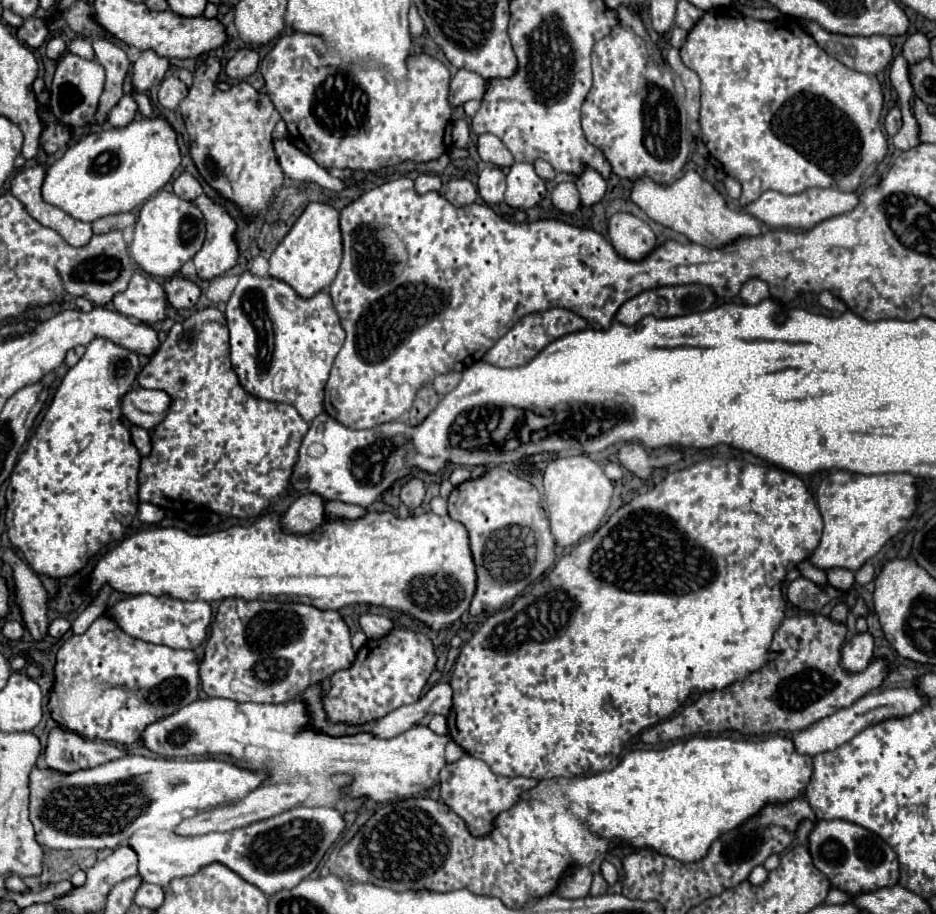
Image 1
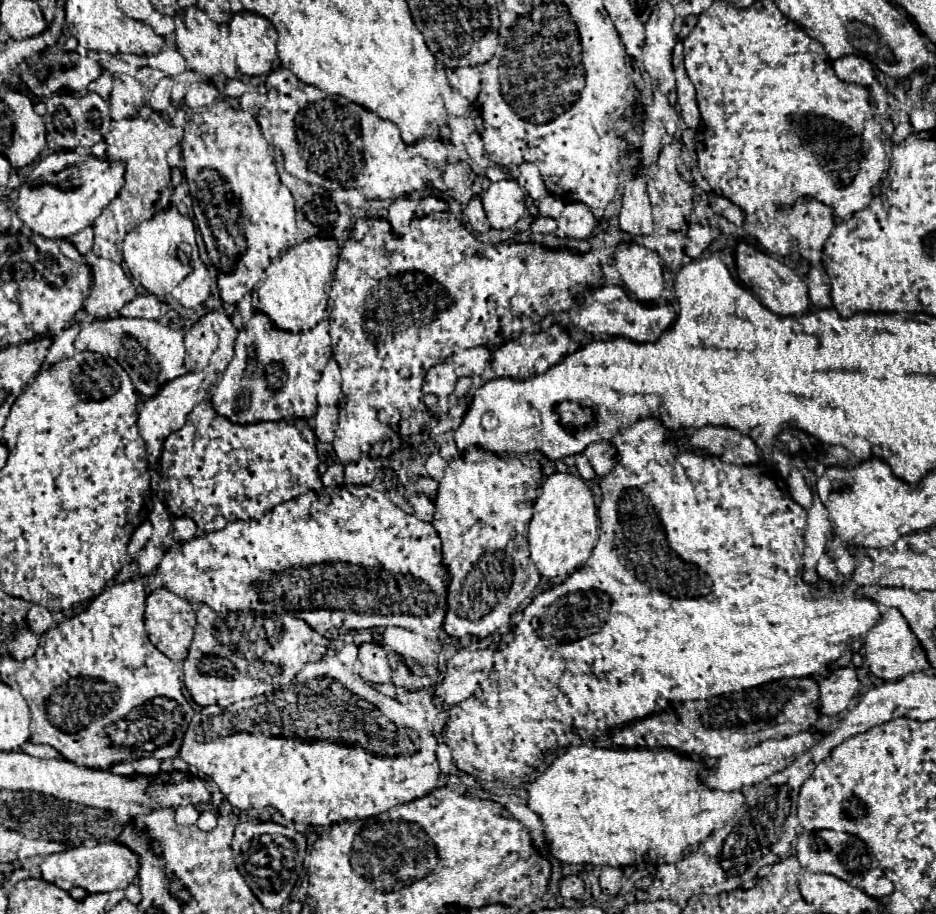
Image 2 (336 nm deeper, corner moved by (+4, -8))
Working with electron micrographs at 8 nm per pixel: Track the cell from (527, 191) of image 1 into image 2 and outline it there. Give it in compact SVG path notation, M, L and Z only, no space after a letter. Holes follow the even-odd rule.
M500 180L490 184L488 190L482 192L480 200L486 212L488 224L496 230L512 228L524 214L520 188L512 180Z

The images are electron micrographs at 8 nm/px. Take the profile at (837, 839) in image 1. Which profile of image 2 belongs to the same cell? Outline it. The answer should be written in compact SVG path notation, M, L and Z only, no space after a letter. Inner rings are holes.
M834 830L806 832L796 838L796 860L802 866L802 870L808 874L816 874L816 872L834 874L836 878L860 888L866 896L872 896L872 898L890 896L894 890L892 884L884 878L874 854L858 836L850 836Z

